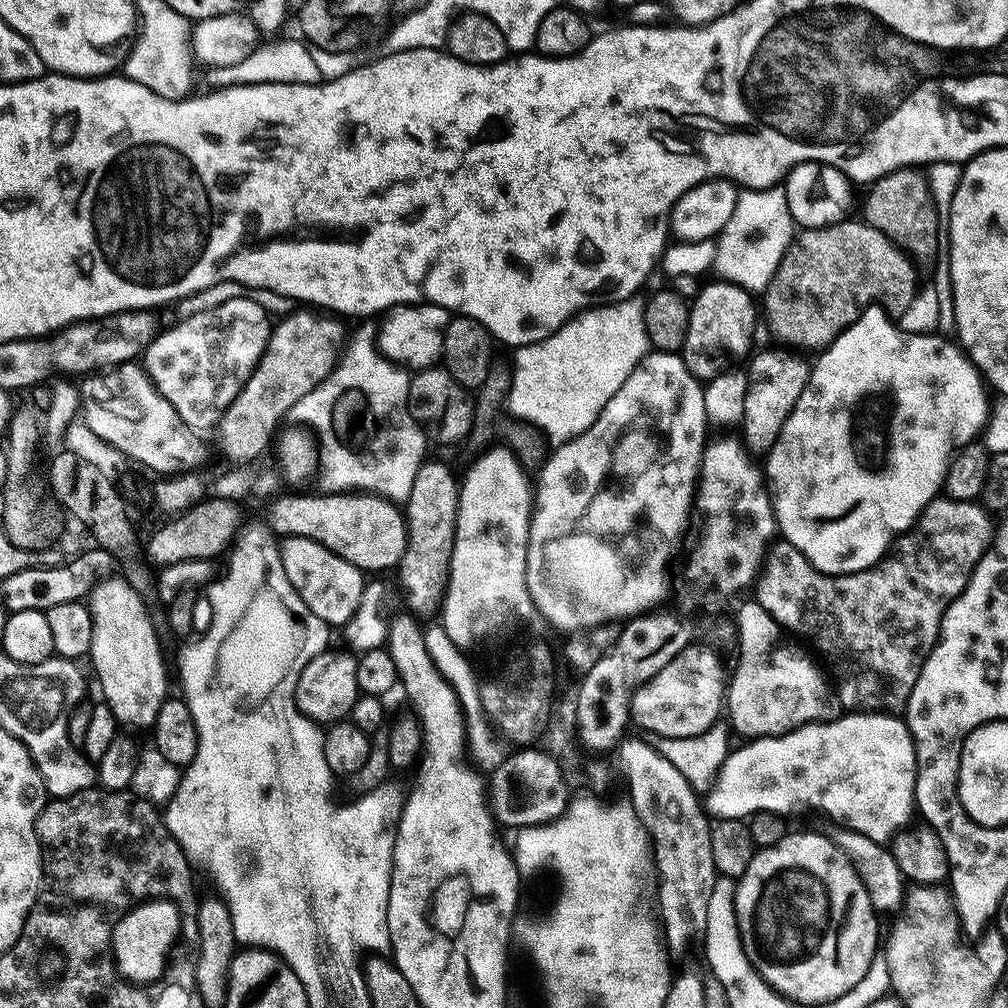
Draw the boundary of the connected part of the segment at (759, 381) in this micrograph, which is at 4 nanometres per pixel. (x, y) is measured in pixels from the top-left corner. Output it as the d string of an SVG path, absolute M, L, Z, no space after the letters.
M784 346L776 347L778 348L768 348L765 352L757 351L746 364L748 385L746 386L746 410L742 421L742 429L744 428L742 439L744 447L753 454L759 452L766 454L771 450L786 418L790 418L790 410L794 410L794 402L802 398L802 390L806 390L808 381L809 361L804 361L799 356L801 355L799 351L789 350Z

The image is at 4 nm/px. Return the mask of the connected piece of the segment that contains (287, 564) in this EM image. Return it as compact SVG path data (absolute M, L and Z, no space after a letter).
M285 536L279 541L282 570L286 570L286 578L290 578L290 586L298 590L298 598L322 618L329 626L343 626L354 618L358 610L358 602L362 602L362 590L366 583L365 573L358 566L346 562L346 558L338 558L326 546L301 536Z

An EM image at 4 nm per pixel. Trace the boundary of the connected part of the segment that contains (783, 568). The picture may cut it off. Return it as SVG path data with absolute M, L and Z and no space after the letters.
M941 494L925 506L924 513L920 516L920 519L903 536L896 537L888 555L866 570L848 572L845 576L826 574L822 570L815 568L794 545L787 542L773 543L769 549L762 573L754 586L754 593L756 592L754 600L755 603L762 606L762 610L766 610L766 614L770 614L770 618L777 620L781 628L795 634L801 641L809 640L832 663L830 676L834 681L834 691L840 700L841 709L851 710L853 712L900 714L907 709L910 702L910 690L914 690L914 682L918 682L918 674L922 674L922 666L926 662L930 650L934 650L936 641L940 639L942 618L946 614L950 602L954 602L954 598L958 598L958 594L962 594L962 590L970 582L970 578L974 574L974 570L978 566L982 554L986 554L986 550L992 545L993 535L994 520L983 503L973 502L971 500L950 500L947 495Z

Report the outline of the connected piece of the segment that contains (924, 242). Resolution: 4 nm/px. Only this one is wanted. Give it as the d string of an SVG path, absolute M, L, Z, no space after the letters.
M919 167L899 168L882 178L873 180L867 189L862 219L865 224L882 230L890 242L894 242L912 257L917 265L935 265L938 250L938 210L934 206L927 175Z

